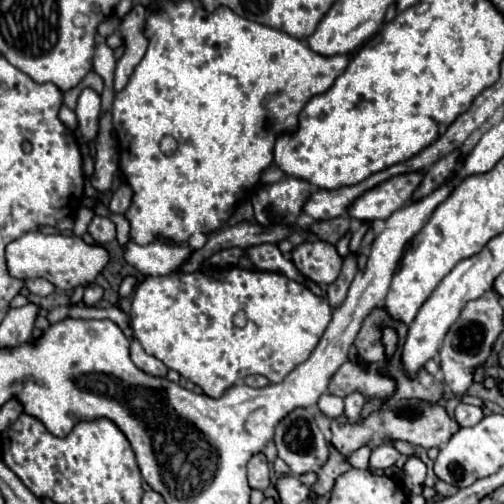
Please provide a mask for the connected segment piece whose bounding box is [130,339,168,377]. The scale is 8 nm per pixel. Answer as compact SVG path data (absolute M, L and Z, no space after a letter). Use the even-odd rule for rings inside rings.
M132 339L132 341L130 341L130 357L132 357L134 365L136 365L138 369L142 369L144 373L148 373L148 375L166 377L166 373L168 373L168 367L166 367L162 361L158 361L156 357L148 355L148 353L142 349L142 345L140 345L138 339Z

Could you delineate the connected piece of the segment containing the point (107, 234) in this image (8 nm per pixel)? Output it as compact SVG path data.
M94 217L92 223L88 225L88 233L92 235L92 239L96 243L104 245L104 243L110 243L116 239L116 225L108 217Z

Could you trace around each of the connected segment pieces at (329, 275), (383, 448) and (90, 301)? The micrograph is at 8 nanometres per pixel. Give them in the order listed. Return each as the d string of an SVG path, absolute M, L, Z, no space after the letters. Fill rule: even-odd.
M312 241L312 243L302 243L294 247L292 251L292 263L304 271L304 275L318 283L318 285L330 285L336 281L340 267L342 267L342 257L338 255L336 247L328 241Z
M382 443L382 445L378 445L378 447L372 451L372 455L370 455L370 465L372 465L374 469L388 469L388 467L396 465L398 455L400 455L400 453L398 453L390 443Z
M88 285L86 287L86 291L84 291L84 303L86 305L96 305L98 301L102 299L102 287L98 287L98 285Z

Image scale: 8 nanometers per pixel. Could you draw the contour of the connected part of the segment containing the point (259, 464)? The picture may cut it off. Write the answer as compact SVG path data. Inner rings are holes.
M254 453L248 461L248 483L256 489L266 489L270 485L270 467L264 453Z

